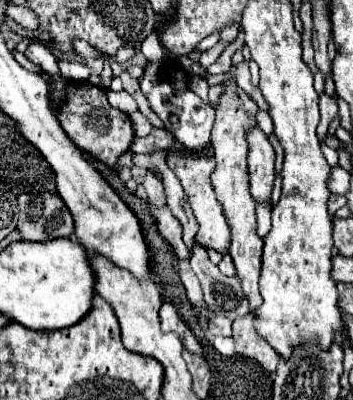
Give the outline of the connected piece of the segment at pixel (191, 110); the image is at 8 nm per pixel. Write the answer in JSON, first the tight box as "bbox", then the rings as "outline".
{"bbox":[141,63,215,151],"outline":[[[149,63],[145,67],[145,75],[141,79],[141,91],[147,97],[151,109],[163,121],[163,125],[177,137],[177,141],[181,141],[185,145],[185,149],[189,149],[189,151],[205,151],[207,149],[209,133],[211,133],[213,121],[215,121],[215,109],[209,103],[199,99],[189,89],[183,89],[179,93],[175,89],[171,89],[171,81],[161,73],[161,63]]]}

